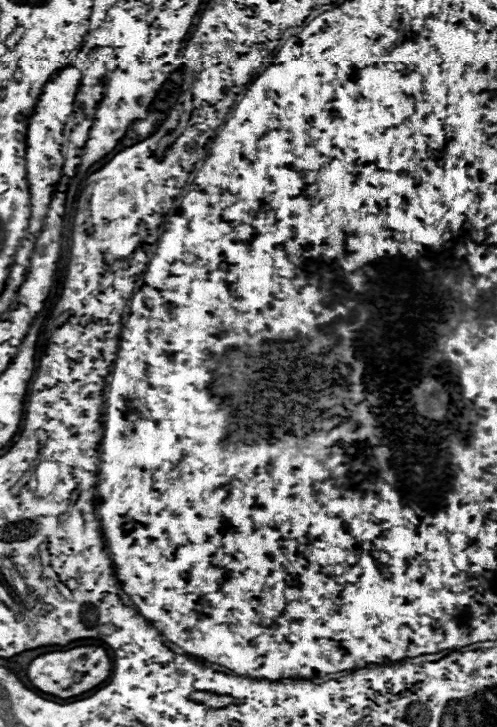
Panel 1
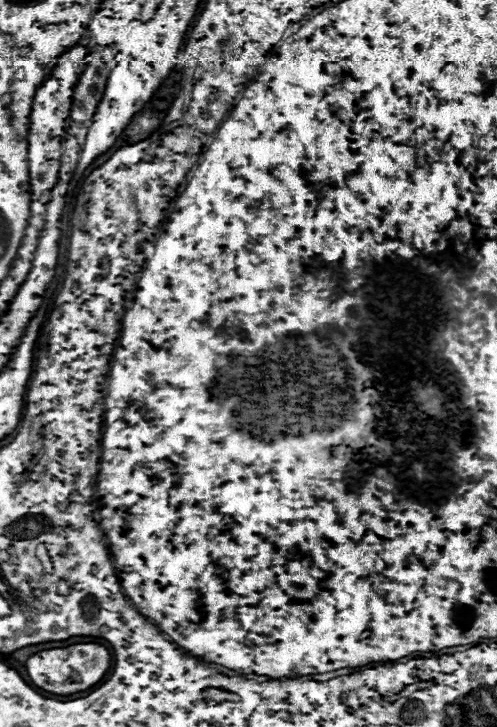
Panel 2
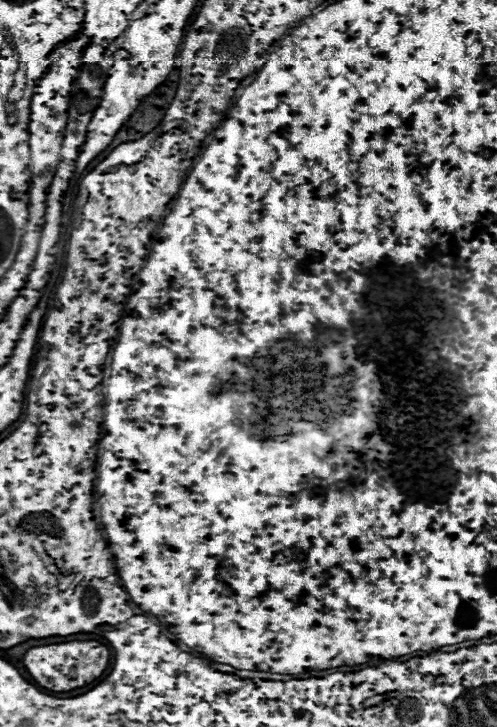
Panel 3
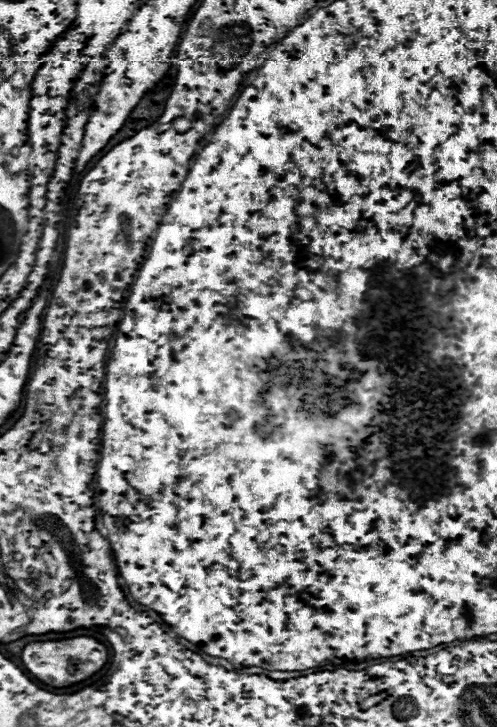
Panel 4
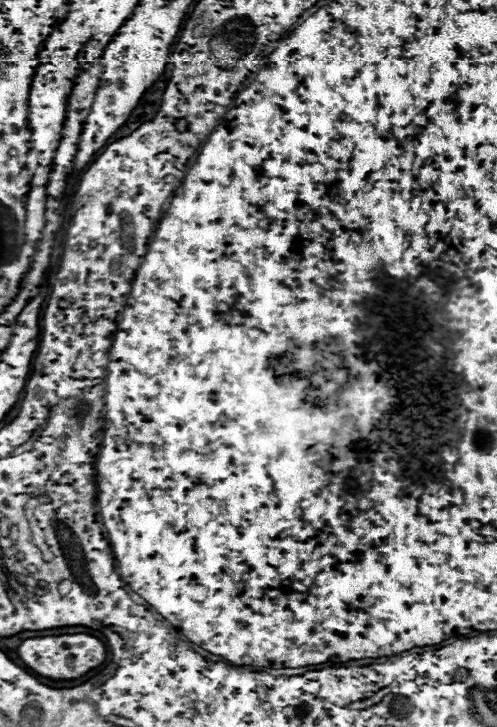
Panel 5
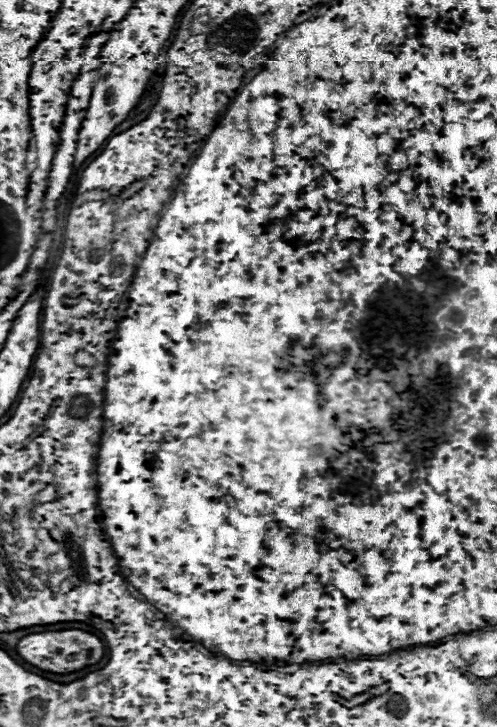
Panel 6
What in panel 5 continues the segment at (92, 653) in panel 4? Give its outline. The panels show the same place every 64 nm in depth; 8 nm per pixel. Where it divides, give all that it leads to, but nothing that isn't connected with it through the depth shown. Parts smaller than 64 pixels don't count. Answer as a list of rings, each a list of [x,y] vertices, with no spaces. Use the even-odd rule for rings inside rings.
[[[62,634],[62,636],[38,636],[28,638],[18,646],[18,656],[22,662],[38,672],[40,676],[52,678],[52,680],[72,680],[80,678],[88,670],[100,666],[106,658],[104,644],[88,634]]]

